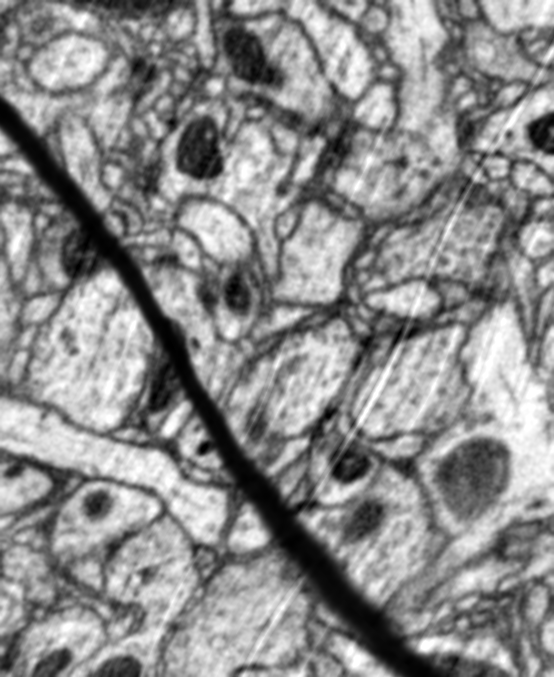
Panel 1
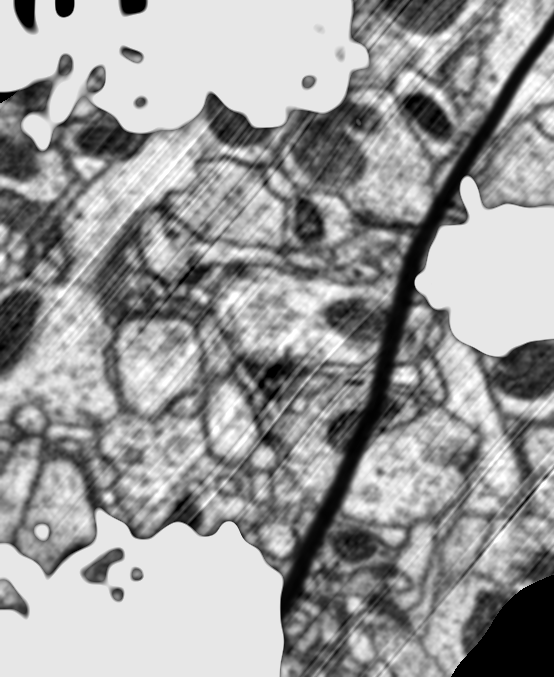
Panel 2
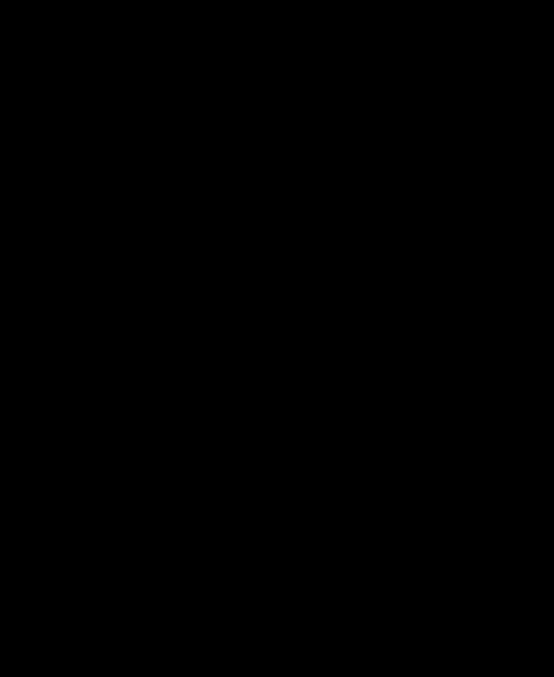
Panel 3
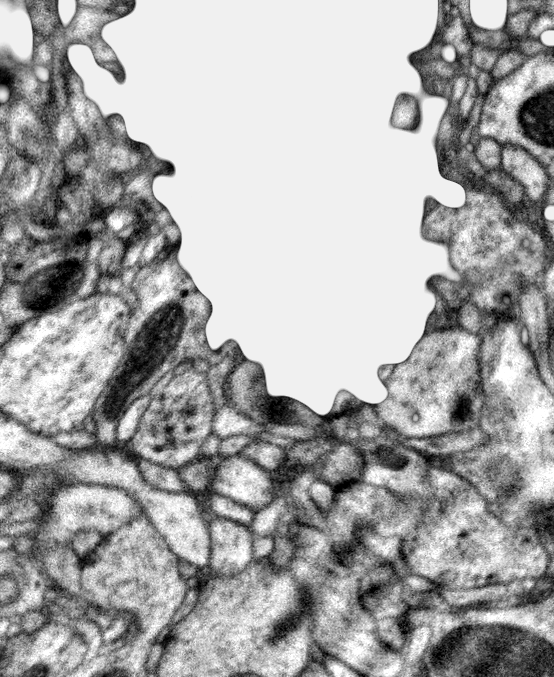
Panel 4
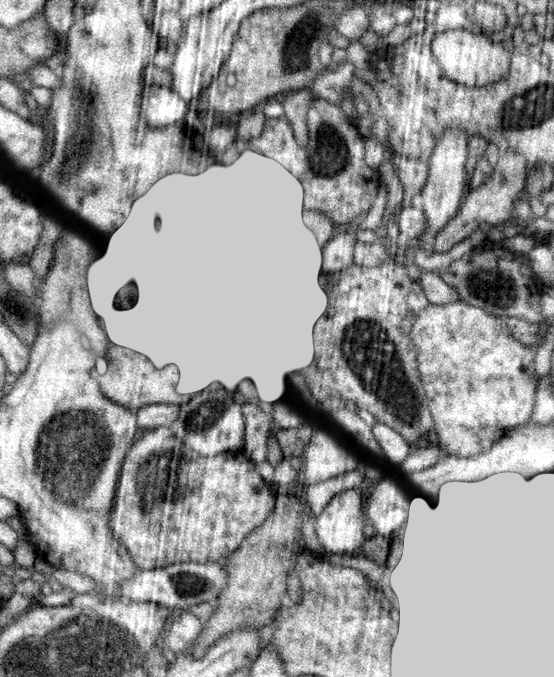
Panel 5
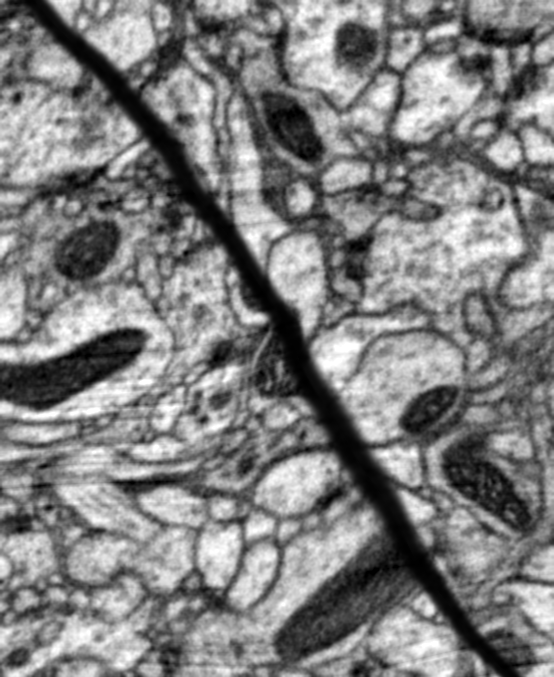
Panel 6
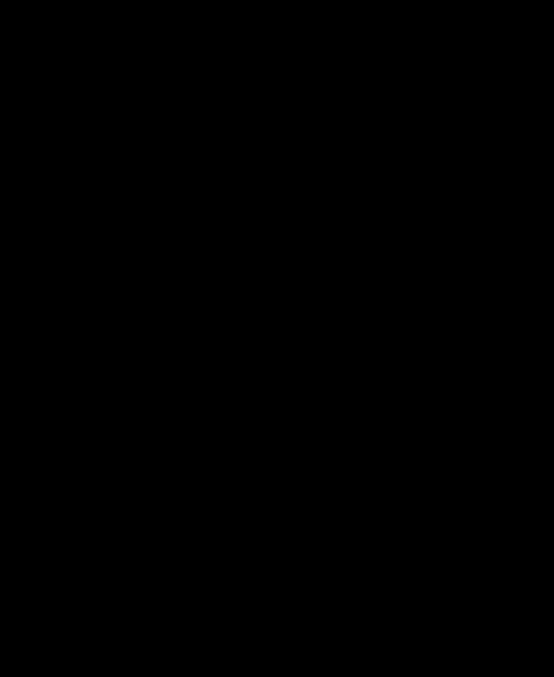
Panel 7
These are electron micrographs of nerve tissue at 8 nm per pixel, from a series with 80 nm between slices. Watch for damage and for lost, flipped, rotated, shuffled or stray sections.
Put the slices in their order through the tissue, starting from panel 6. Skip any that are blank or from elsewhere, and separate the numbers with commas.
6, 4, 1, 5, 2

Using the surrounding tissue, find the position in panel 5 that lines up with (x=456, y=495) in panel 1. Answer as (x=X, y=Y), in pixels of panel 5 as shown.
(x=83, y=469)

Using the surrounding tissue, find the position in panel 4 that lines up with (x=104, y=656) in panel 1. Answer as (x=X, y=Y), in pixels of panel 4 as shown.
(x=91, y=666)

